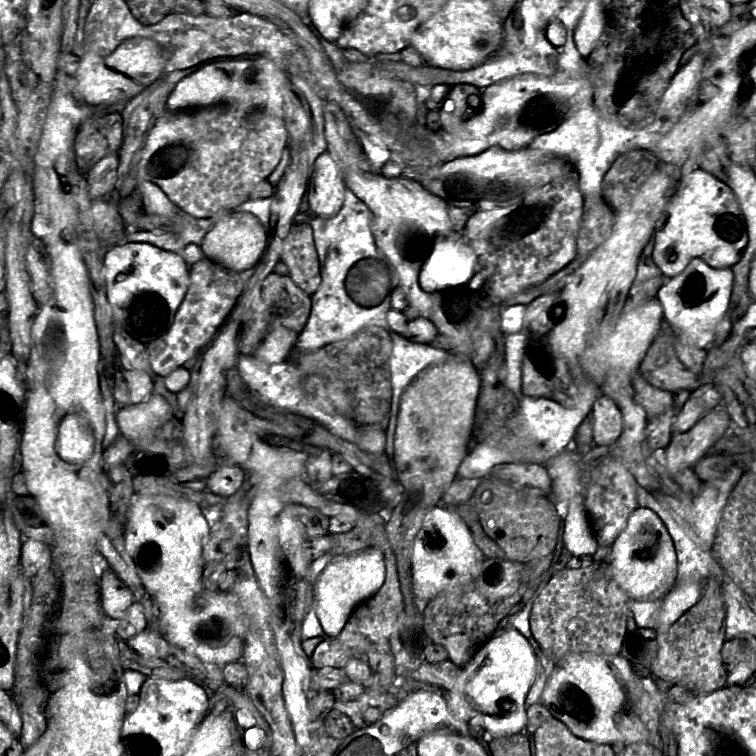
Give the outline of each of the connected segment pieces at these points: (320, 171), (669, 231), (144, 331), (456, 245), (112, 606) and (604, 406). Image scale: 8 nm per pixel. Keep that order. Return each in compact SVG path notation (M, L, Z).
M326 151L316 159L308 180L308 204L316 217L335 216L345 201L346 185L336 161Z
M699 168L683 179L659 217L652 236L655 238L653 261L667 278L679 275L693 258L700 258L713 268L731 268L741 259L748 243L747 223L736 195L726 183Z
M122 242L105 253L104 278L112 316L131 337L147 345L172 326L189 284L189 266L180 253L165 251L147 243Z
M463 233L453 234L436 240L420 271L419 283L426 292L453 286L466 287L479 268L480 264L473 246L463 238Z
M111 569L104 570L100 578L100 600L105 614L118 619L135 601L131 589Z
M599 396L593 403L590 417L595 445L610 446L619 439L623 431L623 416L611 398Z

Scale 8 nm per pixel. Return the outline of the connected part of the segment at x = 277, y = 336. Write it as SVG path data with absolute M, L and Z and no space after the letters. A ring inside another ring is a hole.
M283 326L271 329L255 352L258 360L268 364L284 362L294 348L299 333Z

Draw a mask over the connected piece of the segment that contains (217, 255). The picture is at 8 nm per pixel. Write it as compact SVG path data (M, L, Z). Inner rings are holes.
M236 213L218 221L202 239L200 249L209 259L238 272L255 263L264 243L265 234L258 220L249 213Z

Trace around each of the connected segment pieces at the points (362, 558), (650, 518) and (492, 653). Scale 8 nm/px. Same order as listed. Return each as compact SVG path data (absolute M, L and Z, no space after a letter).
M375 547L346 555L328 564L313 584L313 606L325 634L337 637L354 609L377 591L384 579L383 552Z
M639 507L633 511L610 547L607 565L631 600L662 600L674 586L677 577L674 543L662 520L652 510Z
M507 628L503 629L502 631L495 632L493 637L487 641L482 648L480 648L476 654L470 659L468 663L464 666L458 666L460 668L460 673L458 675L457 680L455 681L452 688L445 691L445 699L447 706L451 713L461 721L467 722L472 728L476 731L481 731L482 729L486 730L492 737L502 737L505 735L512 735L518 732L524 731L526 728L527 723L527 716L526 716L526 696L537 676L538 672L538 662L535 655L535 651L529 641L516 629L514 628Z

